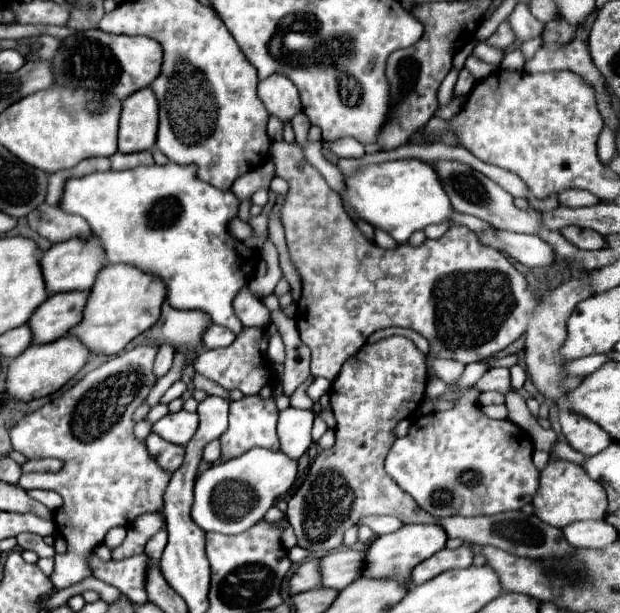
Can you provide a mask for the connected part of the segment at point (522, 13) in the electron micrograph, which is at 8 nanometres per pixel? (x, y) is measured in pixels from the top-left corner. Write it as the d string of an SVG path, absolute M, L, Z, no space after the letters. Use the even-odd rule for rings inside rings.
M518 3L518 5L514 7L514 11L508 15L506 23L512 27L518 43L526 43L526 41L538 37L538 35L542 33L542 27L544 27L544 23L538 21L538 19L530 13L528 5L524 5L524 3Z

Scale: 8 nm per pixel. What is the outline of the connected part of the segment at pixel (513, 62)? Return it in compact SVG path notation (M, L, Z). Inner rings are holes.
M520 49L508 51L500 63L500 69L504 69L504 71L522 71L522 67L524 67L524 57L522 57Z

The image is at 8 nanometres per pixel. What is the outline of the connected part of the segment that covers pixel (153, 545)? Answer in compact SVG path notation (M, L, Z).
M162 529L158 535L154 535L148 543L146 543L146 555L150 557L150 561L156 565L158 561L160 561L160 557L162 557L162 551L164 551L164 547L167 544L167 530Z

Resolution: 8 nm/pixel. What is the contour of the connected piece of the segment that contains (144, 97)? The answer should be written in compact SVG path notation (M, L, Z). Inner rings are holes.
M146 89L136 91L122 101L120 129L118 129L118 151L136 153L154 147L158 129L158 103L156 95Z

